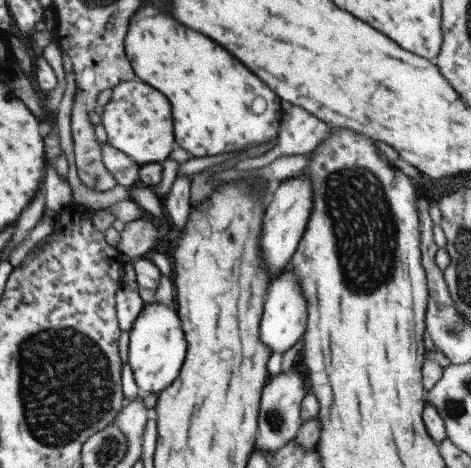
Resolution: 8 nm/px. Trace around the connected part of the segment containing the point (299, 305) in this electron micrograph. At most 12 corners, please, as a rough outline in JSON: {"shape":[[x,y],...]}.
{"shape":[[275,278],[263,304],[259,342],[293,346],[305,328],[295,278]]}

